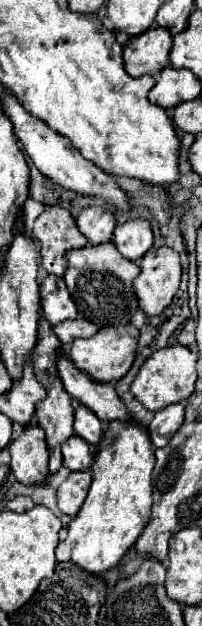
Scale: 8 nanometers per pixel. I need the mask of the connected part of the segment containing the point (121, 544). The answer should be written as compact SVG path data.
M77 403L75 433L87 443L97 443L97 447L91 465L93 483L83 507L67 527L69 533L65 543L71 547L71 561L95 575L103 575L107 569L115 567L147 525L151 511L151 471L155 463L149 433L137 421L113 421L105 423L105 427L107 429L103 431L103 423L97 419L97 415L93 415L93 411L89 411L89 407Z

